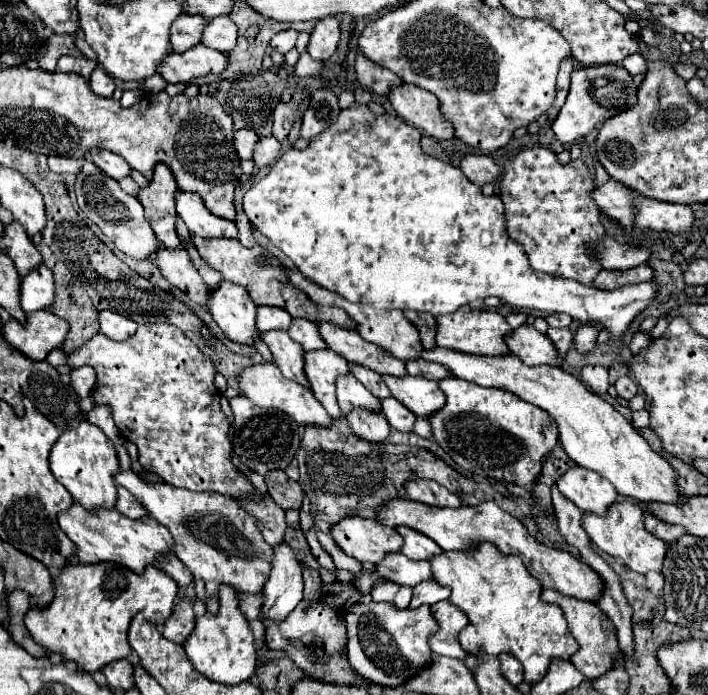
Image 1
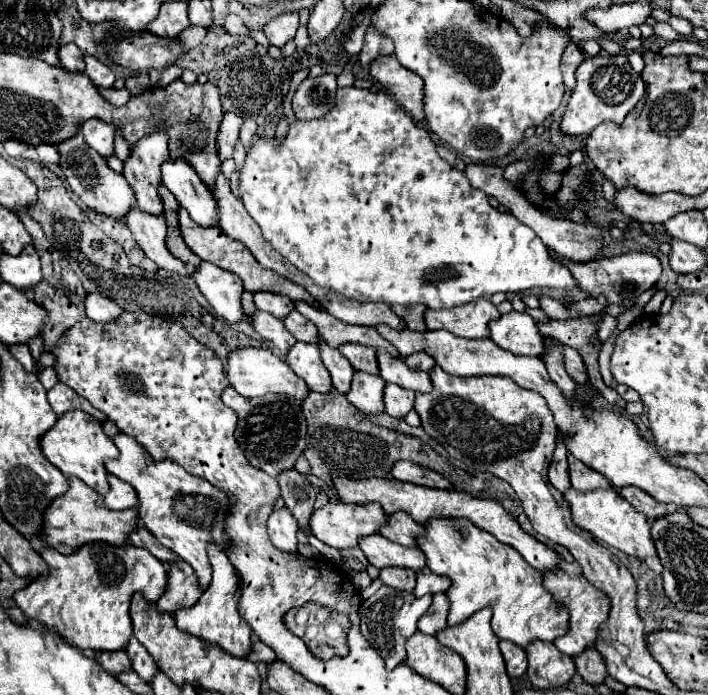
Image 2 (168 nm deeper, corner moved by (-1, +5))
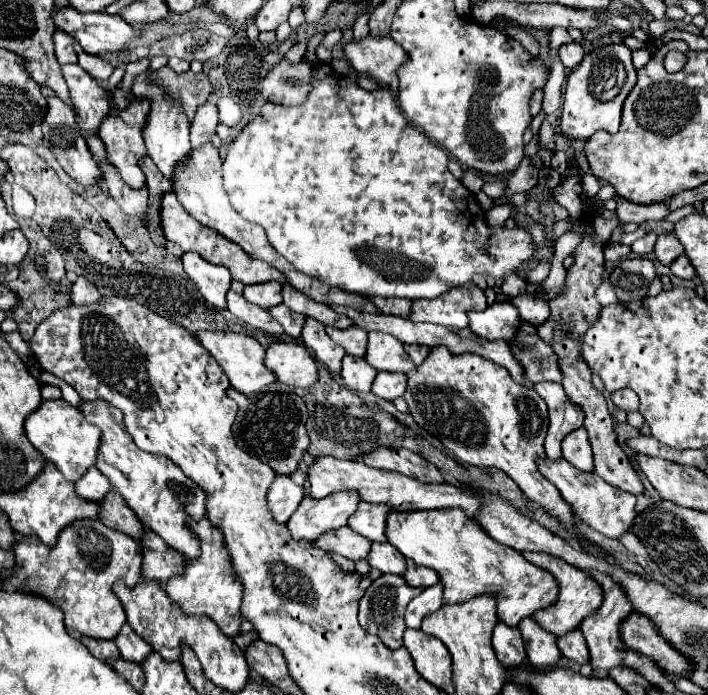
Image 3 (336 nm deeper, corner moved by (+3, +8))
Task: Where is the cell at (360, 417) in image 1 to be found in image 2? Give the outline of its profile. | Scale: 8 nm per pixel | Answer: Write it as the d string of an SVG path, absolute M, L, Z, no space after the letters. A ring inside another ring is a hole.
M356 371L354 381L352 381L352 389L348 391L346 397L360 413L382 415L382 411L384 411L382 389L384 389L384 379Z

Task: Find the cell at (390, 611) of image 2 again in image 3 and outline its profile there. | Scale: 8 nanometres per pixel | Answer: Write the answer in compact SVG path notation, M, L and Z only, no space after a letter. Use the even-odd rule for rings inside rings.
M382 574L378 580L374 580L368 590L364 592L364 596L360 598L360 624L364 630L368 630L370 634L380 636L380 640L390 648L396 650L402 646L402 634L406 630L404 626L404 610L408 606L408 602L412 598L416 598L422 590L414 588L410 584L406 584L402 580L402 576L394 576L394 574Z

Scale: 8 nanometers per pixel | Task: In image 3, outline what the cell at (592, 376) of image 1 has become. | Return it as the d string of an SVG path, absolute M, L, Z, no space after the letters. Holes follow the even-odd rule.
M520 318L520 328L516 332L516 340L510 340L510 350L514 354L514 358L522 364L526 380L530 384L536 382L560 382L562 380L562 372L558 368L558 360L556 354L552 352L552 348L548 344L544 344L544 340L536 334L536 328Z

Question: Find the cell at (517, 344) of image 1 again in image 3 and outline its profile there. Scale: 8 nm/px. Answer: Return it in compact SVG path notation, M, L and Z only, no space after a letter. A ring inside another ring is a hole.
M494 302L482 312L470 312L468 320L468 328L486 340L512 340L518 328L518 310L510 302Z

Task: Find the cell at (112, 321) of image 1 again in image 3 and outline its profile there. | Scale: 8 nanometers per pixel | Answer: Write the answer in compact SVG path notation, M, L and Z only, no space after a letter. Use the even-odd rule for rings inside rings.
M86 276L76 278L76 282L70 288L70 296L72 296L72 304L92 304L102 298L102 294L98 294L96 286Z

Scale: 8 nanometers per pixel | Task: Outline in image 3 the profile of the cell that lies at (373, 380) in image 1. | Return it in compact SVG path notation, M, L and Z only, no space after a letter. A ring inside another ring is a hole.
M352 326L352 328L326 328L326 334L338 344L342 346L348 354L352 356L364 356L366 354L366 342L368 342L368 332L358 328L358 326Z

